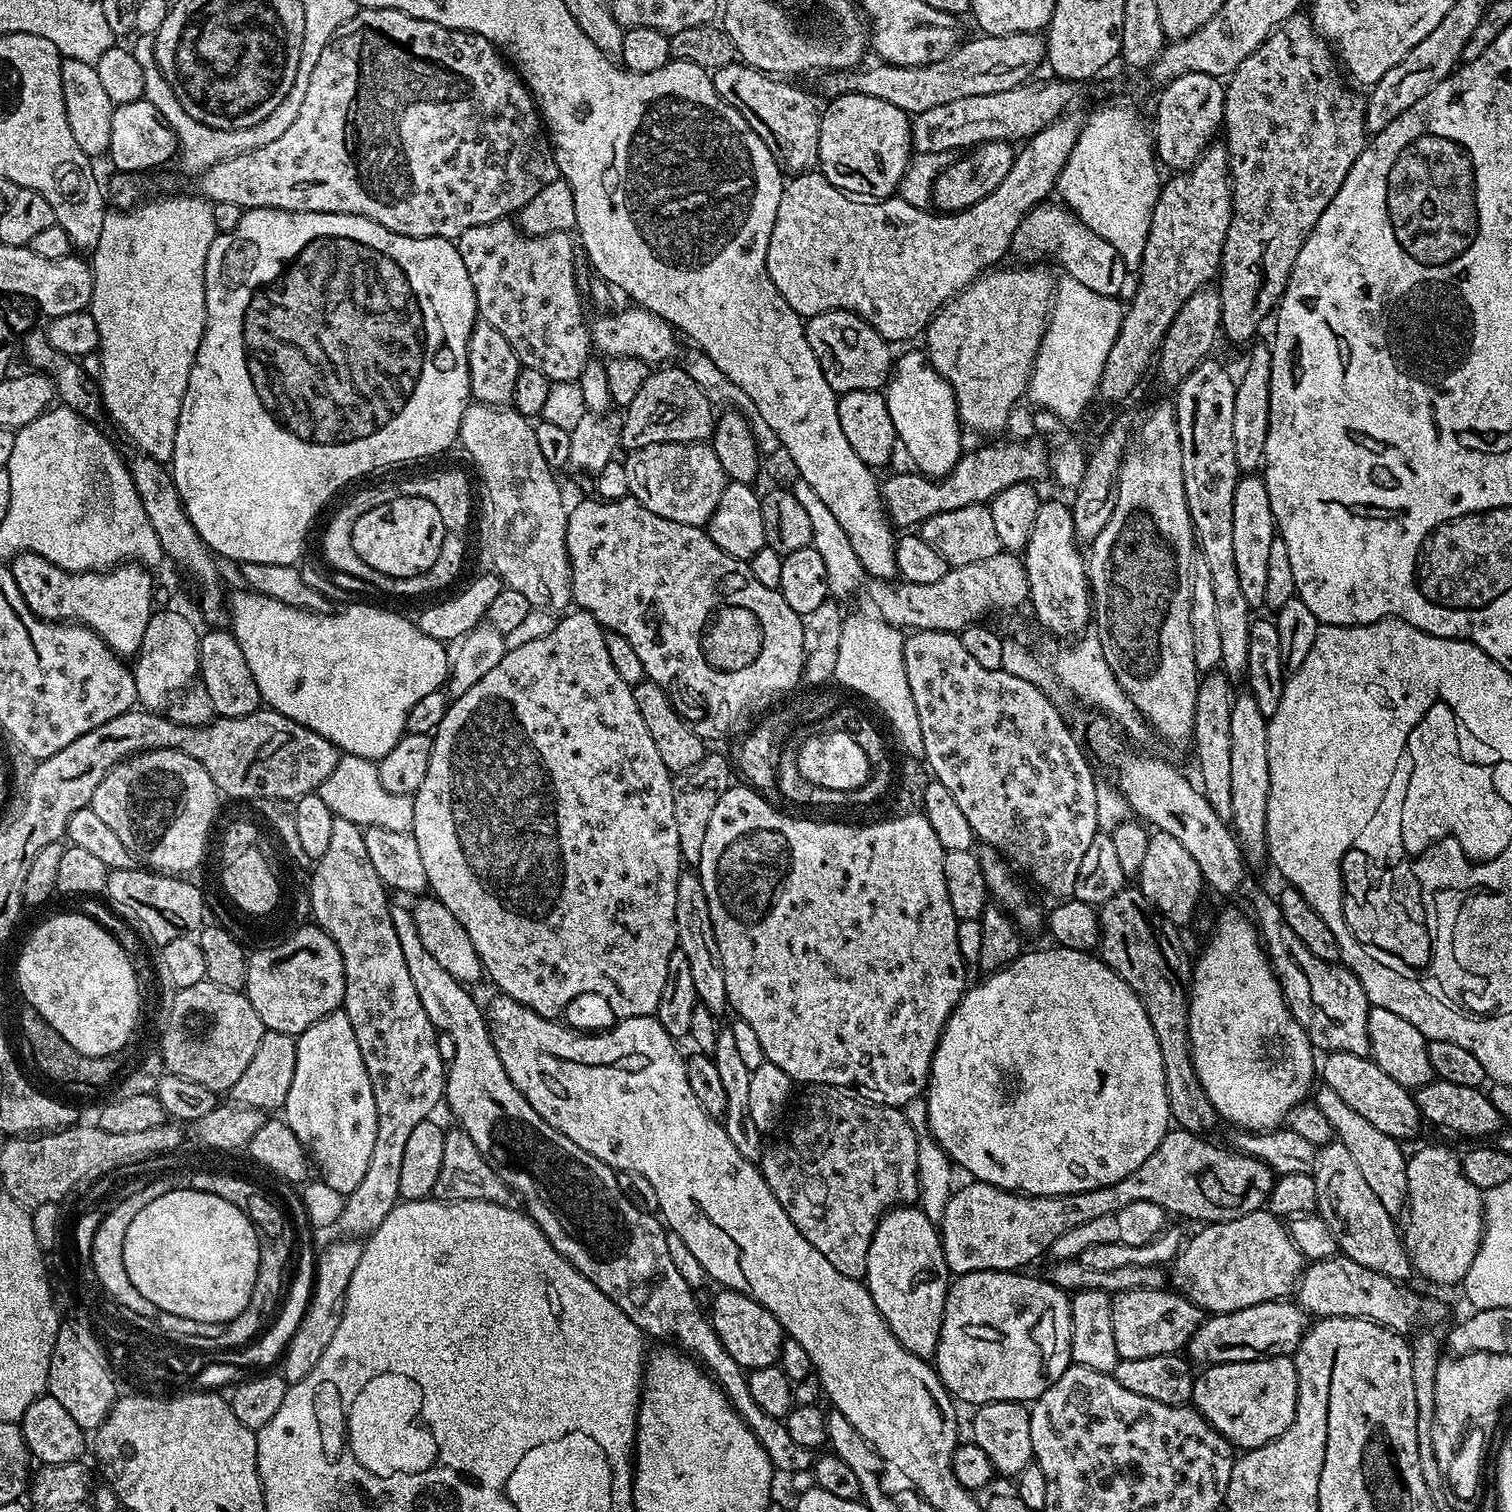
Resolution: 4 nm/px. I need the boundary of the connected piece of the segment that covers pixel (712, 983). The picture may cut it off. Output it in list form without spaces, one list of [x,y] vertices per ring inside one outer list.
[[[681,871],[678,878],[676,901],[674,902],[674,918],[676,919],[678,951],[686,954],[686,963],[690,966],[696,999],[699,1003],[704,1004],[709,1011],[720,1014],[723,1008],[729,1007],[726,978],[714,942],[714,930],[710,926],[710,906],[706,906],[706,890],[702,890],[699,871]]]

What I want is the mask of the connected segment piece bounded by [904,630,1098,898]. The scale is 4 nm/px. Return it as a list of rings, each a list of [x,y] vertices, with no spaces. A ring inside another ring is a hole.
[[[913,631],[904,641],[904,661],[906,662],[906,682],[910,682],[910,694],[914,694],[914,706],[918,706],[918,723],[922,725],[923,759],[928,760],[929,766],[932,767],[931,775],[938,782],[942,782],[942,786],[946,786],[946,790],[950,790],[952,797],[957,800],[959,808],[962,809],[962,815],[965,816],[966,822],[970,822],[977,841],[983,842],[987,847],[995,848],[1017,869],[1025,868],[1032,875],[1033,882],[1038,887],[1045,888],[1049,897],[1054,898],[1058,892],[1065,892],[1068,897],[1071,897],[1072,893],[1068,891],[1068,812],[1076,812],[1076,808],[1084,808],[1084,780],[1098,780],[1098,776],[1096,772],[1088,776],[1089,772],[1094,770],[1093,765],[1082,744],[1080,749],[1079,742],[1072,737],[1067,722],[1060,717],[1060,712],[1052,705],[1051,698],[1043,692],[1040,684],[1031,684],[1028,680],[1014,678],[1014,674],[1004,671],[1003,668],[986,670],[986,666],[980,665],[962,647],[959,635],[954,632]]]

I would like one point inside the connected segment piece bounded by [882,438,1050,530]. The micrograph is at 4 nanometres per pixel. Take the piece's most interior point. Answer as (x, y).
(909, 498)

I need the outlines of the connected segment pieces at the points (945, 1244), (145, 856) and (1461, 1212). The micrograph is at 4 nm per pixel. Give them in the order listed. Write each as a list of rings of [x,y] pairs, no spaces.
[[[1169,1130],[1162,1138],[1158,1150],[1126,1178],[1105,1188],[1065,1196],[1025,1196],[1023,1192],[1007,1192],[993,1184],[967,1182],[955,1189],[946,1202],[946,1214],[938,1225],[940,1245],[946,1258],[949,1273],[966,1272],[1015,1272],[1023,1264],[1036,1260],[1047,1253],[1056,1238],[1066,1230],[1080,1226],[1092,1218],[1110,1215],[1130,1202],[1154,1202],[1173,1217],[1185,1216],[1188,1220],[1200,1220],[1204,1224],[1221,1224],[1234,1218],[1242,1218],[1251,1212],[1259,1212],[1267,1205],[1268,1195],[1274,1183],[1274,1173],[1260,1160],[1243,1153],[1207,1144],[1203,1135],[1195,1132]]]
[[[159,748],[137,752],[135,756],[114,765],[102,782],[98,782],[98,790],[94,790],[90,806],[94,814],[98,814],[98,818],[102,818],[114,834],[118,834],[137,861],[161,874],[188,874],[191,868],[198,867],[204,860],[208,831],[216,820],[216,796],[217,786],[210,774],[206,774],[202,762],[190,758],[179,748]]]
[[[1420,1148],[1416,1153],[1407,1157],[1408,1169],[1406,1178],[1408,1179],[1408,1198],[1406,1201],[1406,1217],[1408,1216],[1408,1225],[1402,1228],[1402,1243],[1405,1252],[1408,1253],[1408,1261],[1411,1262],[1413,1269],[1420,1272],[1432,1284],[1456,1284],[1459,1285],[1464,1279],[1464,1275],[1470,1270],[1474,1258],[1480,1249],[1480,1240],[1484,1237],[1484,1197],[1482,1192],[1475,1188],[1464,1176],[1461,1161],[1448,1148]]]

